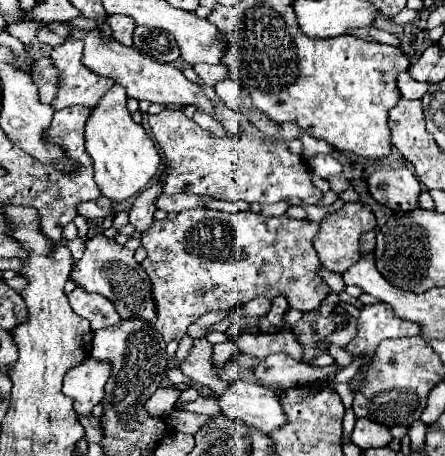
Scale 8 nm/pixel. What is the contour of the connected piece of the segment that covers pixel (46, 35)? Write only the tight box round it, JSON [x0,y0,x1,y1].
[37,26,65,48]

